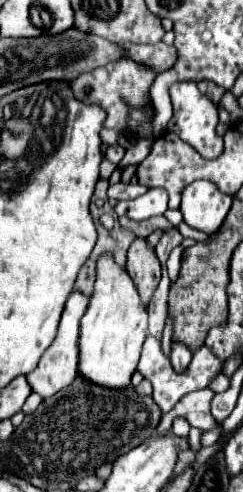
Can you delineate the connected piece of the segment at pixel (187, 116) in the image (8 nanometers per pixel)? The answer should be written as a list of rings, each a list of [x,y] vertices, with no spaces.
[[[176,81],[174,85],[170,85],[168,93],[174,107],[174,115],[168,123],[168,131],[176,133],[182,141],[190,143],[206,159],[216,159],[222,153],[222,137],[216,135],[216,125],[218,125],[216,105],[198,91],[196,81]]]

